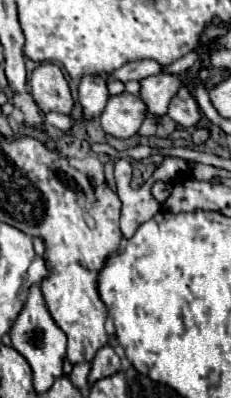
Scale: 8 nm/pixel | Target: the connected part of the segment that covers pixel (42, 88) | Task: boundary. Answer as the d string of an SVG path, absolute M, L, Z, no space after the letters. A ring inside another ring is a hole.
M53 62L39 64L31 74L29 88L43 112L61 112L61 114L71 112L73 98L69 92L69 84L57 64Z

